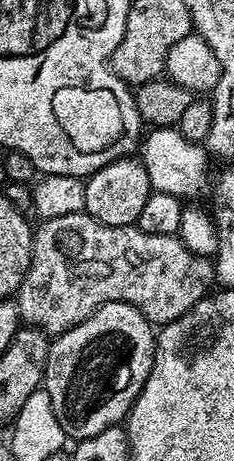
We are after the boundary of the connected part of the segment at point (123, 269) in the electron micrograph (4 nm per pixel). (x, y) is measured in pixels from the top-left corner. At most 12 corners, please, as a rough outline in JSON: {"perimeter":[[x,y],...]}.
{"perimeter":[[85,212],[34,230],[21,321],[68,332],[109,302],[151,326],[211,293],[181,238]]}

